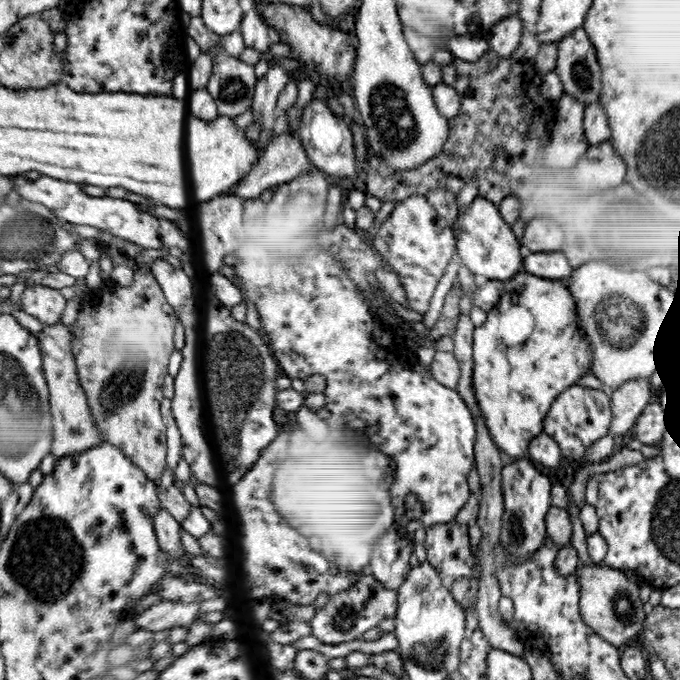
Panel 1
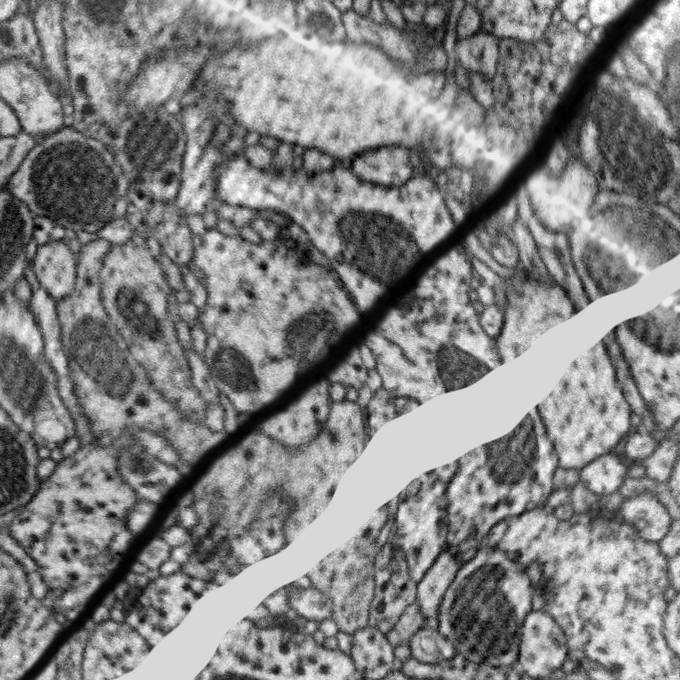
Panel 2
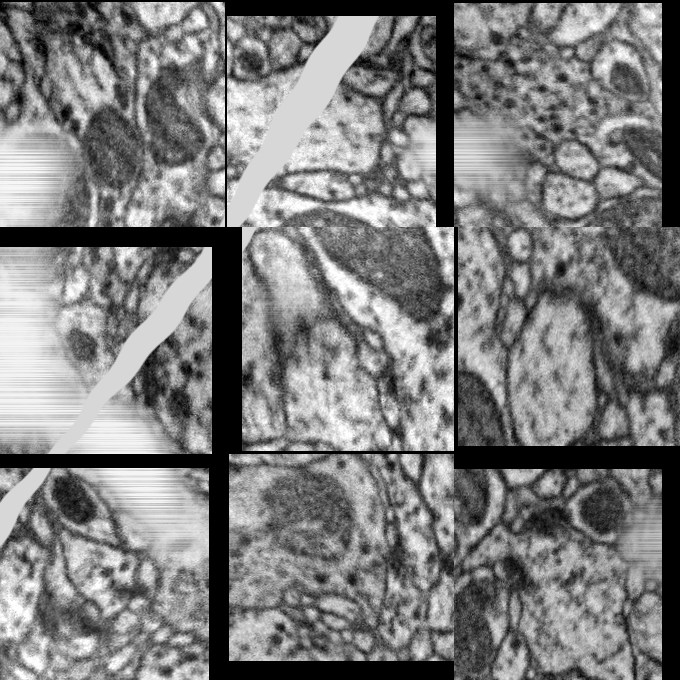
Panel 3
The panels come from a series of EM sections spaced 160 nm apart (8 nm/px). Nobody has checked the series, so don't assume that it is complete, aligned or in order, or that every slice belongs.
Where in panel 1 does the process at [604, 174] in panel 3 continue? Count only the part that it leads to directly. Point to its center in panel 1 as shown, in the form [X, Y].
[543, 266]

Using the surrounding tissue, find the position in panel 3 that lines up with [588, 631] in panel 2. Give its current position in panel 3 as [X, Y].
[553, 637]

